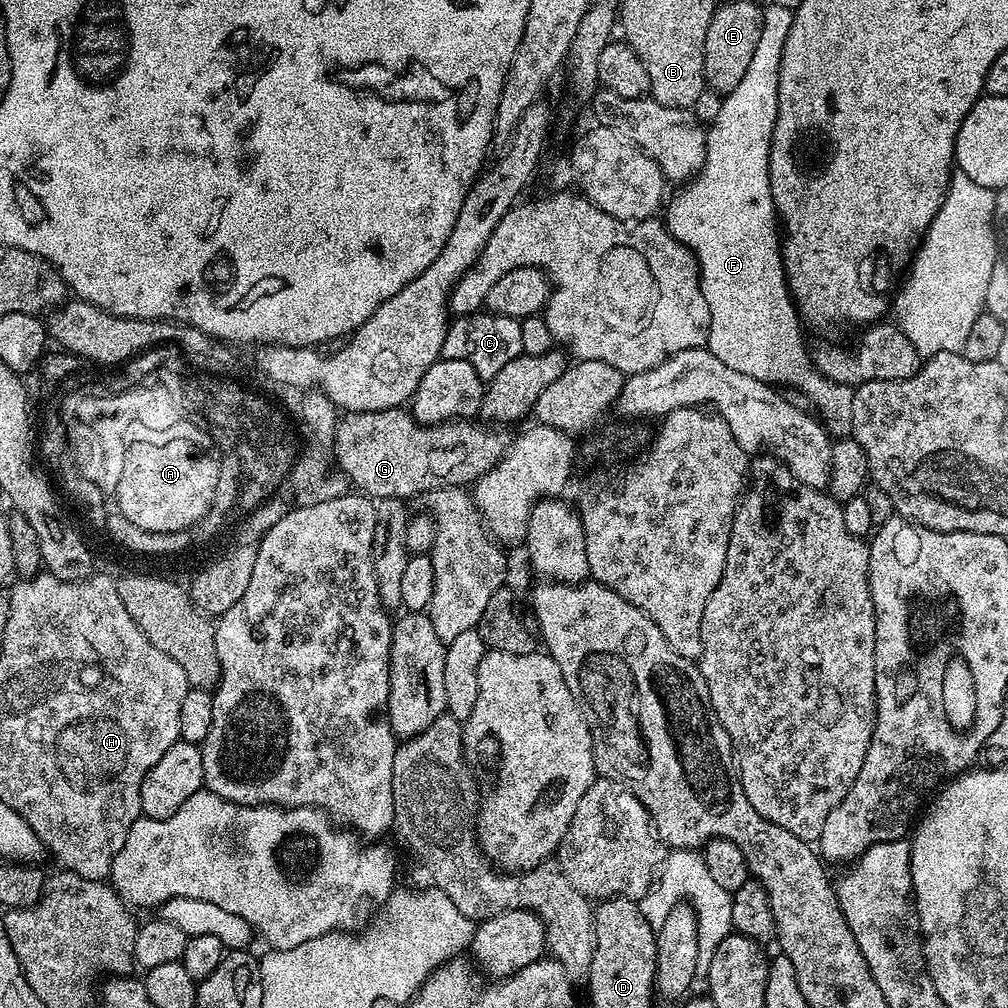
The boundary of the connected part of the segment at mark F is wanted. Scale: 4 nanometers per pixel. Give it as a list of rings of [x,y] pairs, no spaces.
[[[774,2],[769,3],[764,8],[762,18],[762,34],[758,34],[758,46],[754,50],[754,58],[750,58],[750,66],[746,66],[746,74],[742,74],[742,82],[734,86],[732,92],[727,93],[720,101],[718,118],[714,118],[706,128],[706,158],[700,171],[683,185],[680,197],[668,208],[668,220],[666,227],[671,232],[672,237],[684,244],[696,257],[696,263],[700,266],[700,289],[706,298],[706,306],[710,306],[710,334],[708,335],[707,347],[714,354],[714,358],[719,358],[730,366],[730,370],[739,370],[742,374],[750,374],[750,378],[758,378],[762,382],[773,386],[785,384],[785,389],[796,389],[804,392],[811,400],[811,407],[821,424],[828,430],[828,435],[833,438],[844,438],[851,433],[852,419],[854,418],[854,388],[851,384],[836,384],[829,376],[824,376],[816,369],[813,357],[810,355],[810,348],[804,345],[804,332],[799,312],[796,310],[796,302],[792,299],[792,293],[788,291],[788,279],[784,273],[784,254],[782,251],[782,228],[778,223],[774,198],[770,188],[770,174],[768,173],[768,155],[770,154],[770,142],[772,141],[772,131],[774,122],[778,114],[778,70],[782,62],[782,46],[786,46],[786,34],[790,34],[792,25],[793,9],[786,6],[778,6]]]

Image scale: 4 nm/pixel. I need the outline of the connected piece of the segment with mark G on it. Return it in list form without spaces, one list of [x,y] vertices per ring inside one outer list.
[[[403,407],[377,412],[344,412],[336,421],[334,455],[336,454],[336,460],[340,463],[339,471],[349,481],[352,479],[363,495],[376,500],[398,498],[407,501],[408,496],[420,498],[435,488],[458,488],[479,480],[482,474],[495,468],[508,451],[510,436],[504,432],[507,431],[503,427],[477,422],[472,418],[447,420],[444,424],[419,424],[412,417],[411,411]]]

